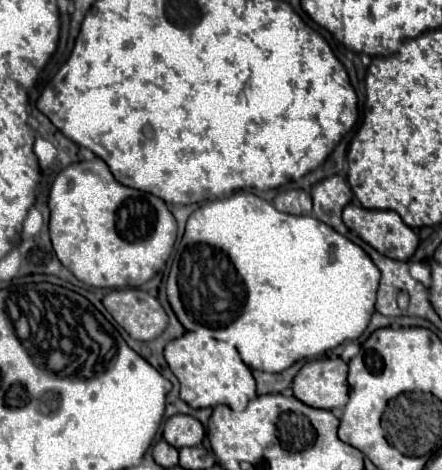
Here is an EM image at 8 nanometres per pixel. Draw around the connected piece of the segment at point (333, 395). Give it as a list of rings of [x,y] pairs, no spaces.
[[[340,357],[306,363],[294,377],[292,391],[308,407],[342,409],[348,403],[348,365]]]

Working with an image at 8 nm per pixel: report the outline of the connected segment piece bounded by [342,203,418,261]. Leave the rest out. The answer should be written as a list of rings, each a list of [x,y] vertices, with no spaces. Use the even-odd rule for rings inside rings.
[[[350,203],[344,209],[342,217],[344,217],[344,223],[348,229],[356,231],[362,237],[362,241],[366,241],[370,247],[374,247],[382,255],[388,255],[390,259],[408,261],[414,255],[414,251],[418,249],[418,235],[408,225],[404,225],[400,215],[396,215],[394,211],[370,211],[370,209]]]

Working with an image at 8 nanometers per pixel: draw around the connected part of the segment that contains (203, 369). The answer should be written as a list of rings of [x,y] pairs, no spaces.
[[[188,331],[166,345],[164,357],[180,381],[180,397],[194,409],[216,407],[220,403],[232,409],[244,409],[248,401],[256,397],[256,381],[252,371],[244,365],[238,351],[224,341],[216,341],[198,331]]]

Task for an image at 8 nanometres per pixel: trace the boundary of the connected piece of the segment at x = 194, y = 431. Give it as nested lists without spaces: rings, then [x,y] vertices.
[[[172,415],[164,423],[164,439],[176,449],[200,445],[204,439],[204,427],[190,415]]]

